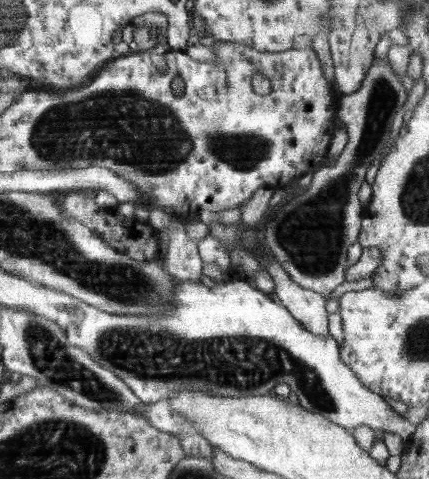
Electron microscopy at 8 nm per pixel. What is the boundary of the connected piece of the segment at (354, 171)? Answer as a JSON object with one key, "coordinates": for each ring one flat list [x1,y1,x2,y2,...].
{"coordinates":[[387,58,375,59,373,67,362,83,362,88,354,94,345,95,337,108,338,117,345,123,347,141,343,151,337,157,337,163,332,170,322,167,317,170,311,184,303,191,298,191,290,196,290,202,284,204,266,224,265,241,275,257,275,260,286,269,292,280,300,284,304,289,311,289,328,298,328,310,330,314,341,312,341,304,335,292,345,281,348,266,348,248,359,242,359,236,363,225,362,201,358,198,358,192,362,184,366,182,366,172,372,168,375,154,383,150,386,144,392,118,402,108,406,92,400,80,393,74]]}

